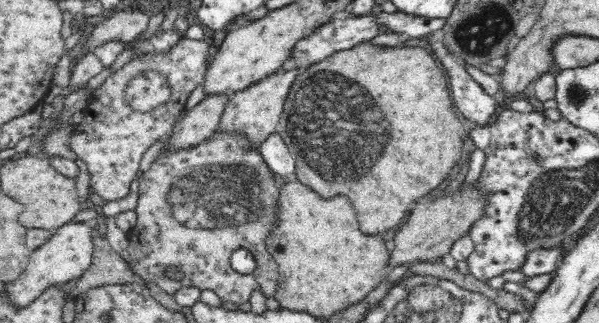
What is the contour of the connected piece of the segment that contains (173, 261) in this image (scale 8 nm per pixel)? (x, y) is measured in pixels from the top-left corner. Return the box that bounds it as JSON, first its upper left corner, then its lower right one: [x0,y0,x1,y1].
[126,132,278,306]

